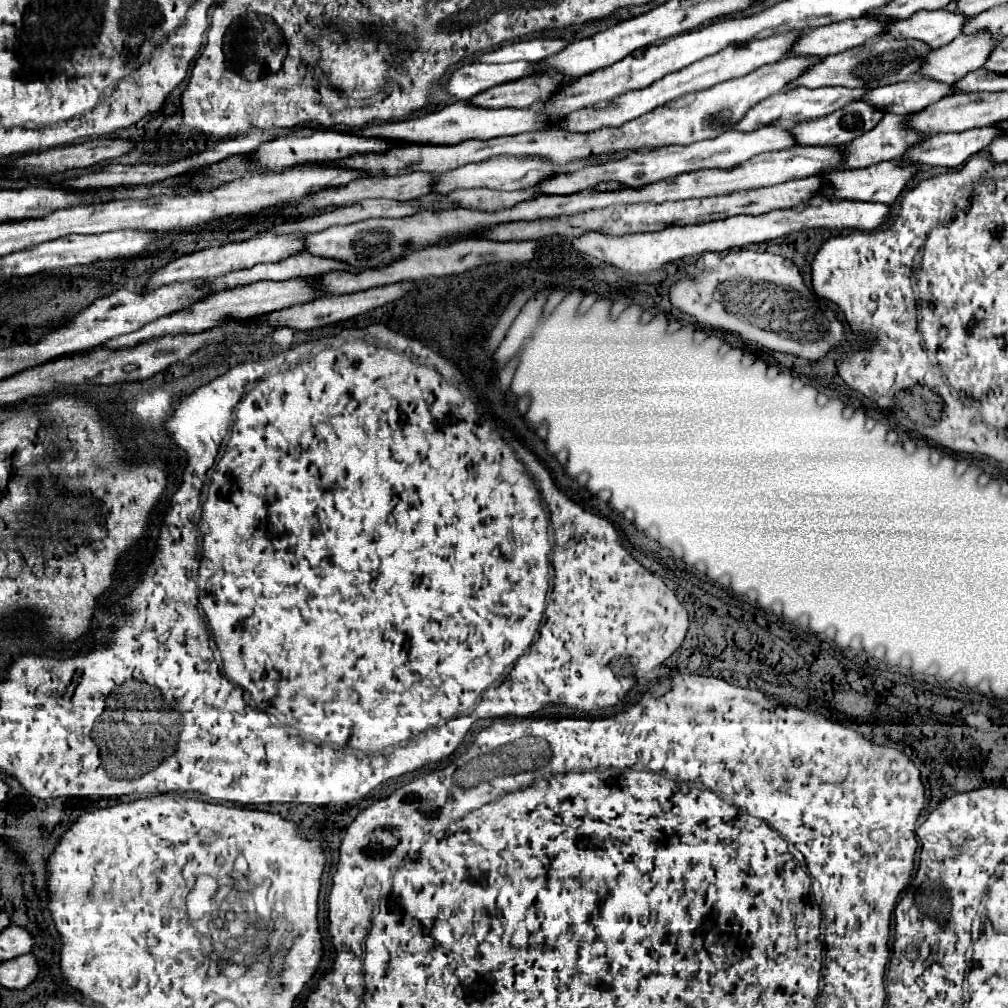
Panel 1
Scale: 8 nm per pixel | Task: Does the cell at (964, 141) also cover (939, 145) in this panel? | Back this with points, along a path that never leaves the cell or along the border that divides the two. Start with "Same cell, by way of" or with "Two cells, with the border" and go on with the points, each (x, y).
Same cell, by way of (950, 139)

